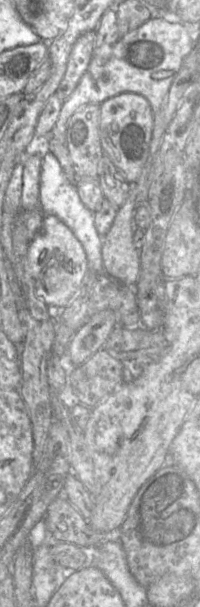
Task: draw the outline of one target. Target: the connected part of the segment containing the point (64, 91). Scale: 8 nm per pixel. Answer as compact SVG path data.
M91 30L80 35L74 43L66 72L55 93L61 100L64 101L72 94L80 78L87 70L93 57L95 42L96 30Z

